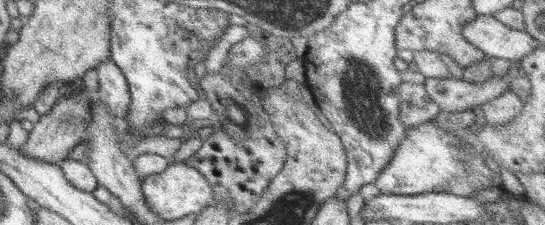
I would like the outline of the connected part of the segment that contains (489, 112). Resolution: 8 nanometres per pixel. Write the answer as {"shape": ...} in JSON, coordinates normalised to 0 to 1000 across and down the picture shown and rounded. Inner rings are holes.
{"shape":[[[927,396],[877,476],[894,551],[921,556],[945,524],[956,489],[958,458],[938,396]]]}

